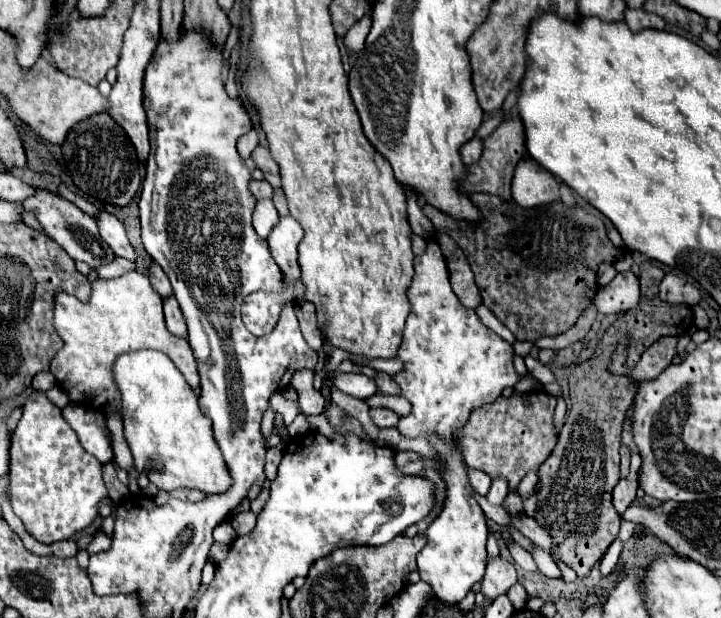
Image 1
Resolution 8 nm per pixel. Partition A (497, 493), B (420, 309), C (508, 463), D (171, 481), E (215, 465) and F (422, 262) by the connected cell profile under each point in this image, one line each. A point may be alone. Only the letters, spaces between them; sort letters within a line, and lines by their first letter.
A
B F
C
D E

